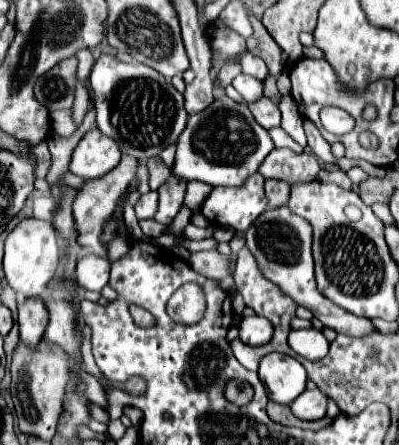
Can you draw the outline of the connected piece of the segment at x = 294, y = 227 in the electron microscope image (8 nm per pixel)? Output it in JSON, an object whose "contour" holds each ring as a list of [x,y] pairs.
{"contour":[[[279,206],[279,208],[273,208],[273,210],[265,210],[255,220],[255,224],[251,224],[251,228],[245,232],[245,238],[247,238],[247,248],[257,258],[257,264],[259,264],[263,276],[267,280],[271,280],[273,284],[277,284],[297,304],[309,308],[315,314],[315,318],[319,318],[323,322],[325,328],[333,328],[339,334],[357,336],[357,338],[373,334],[375,326],[371,324],[371,320],[357,318],[357,316],[349,314],[347,310],[331,304],[317,290],[315,276],[313,276],[311,234],[313,234],[313,228],[311,228],[311,224],[307,220],[299,218],[297,214],[293,214],[287,206]]]}

